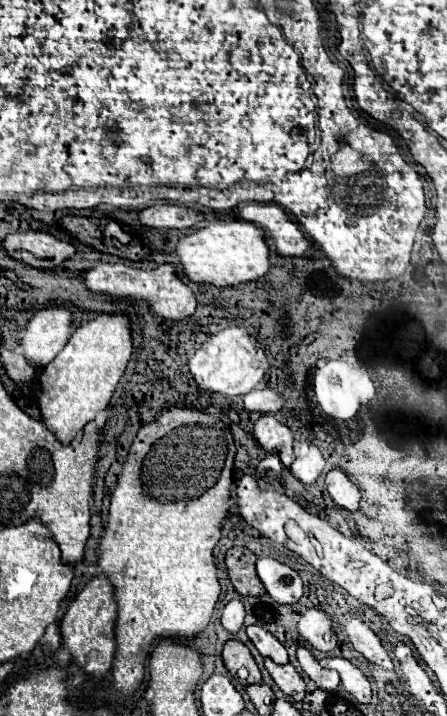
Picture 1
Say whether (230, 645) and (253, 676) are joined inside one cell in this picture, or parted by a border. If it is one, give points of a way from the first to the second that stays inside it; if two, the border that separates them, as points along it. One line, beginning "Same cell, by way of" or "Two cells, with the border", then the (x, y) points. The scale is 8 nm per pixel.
Same cell, by way of (253, 670)

